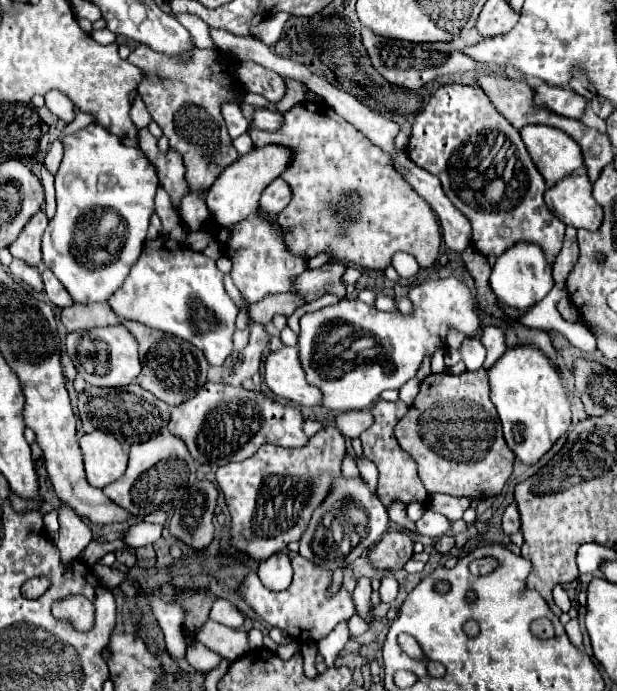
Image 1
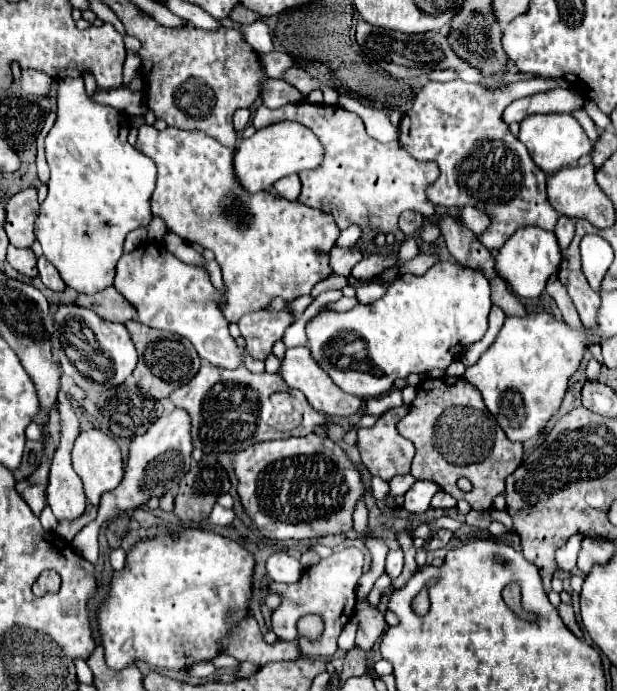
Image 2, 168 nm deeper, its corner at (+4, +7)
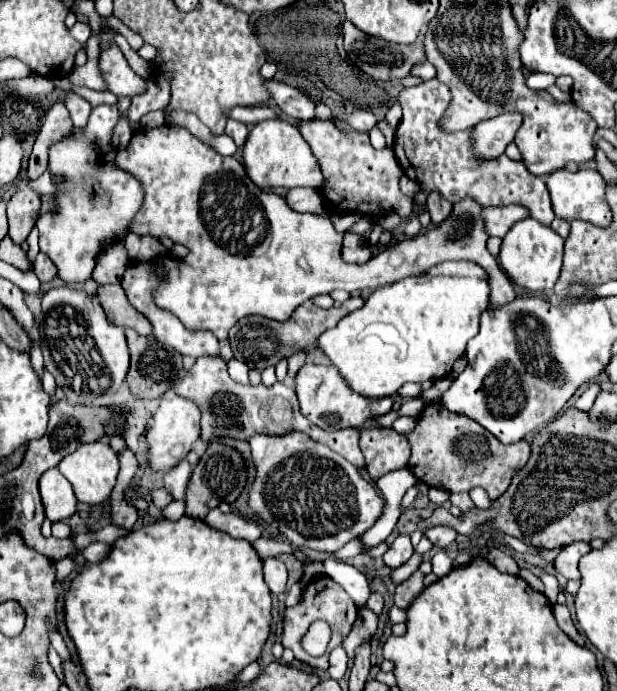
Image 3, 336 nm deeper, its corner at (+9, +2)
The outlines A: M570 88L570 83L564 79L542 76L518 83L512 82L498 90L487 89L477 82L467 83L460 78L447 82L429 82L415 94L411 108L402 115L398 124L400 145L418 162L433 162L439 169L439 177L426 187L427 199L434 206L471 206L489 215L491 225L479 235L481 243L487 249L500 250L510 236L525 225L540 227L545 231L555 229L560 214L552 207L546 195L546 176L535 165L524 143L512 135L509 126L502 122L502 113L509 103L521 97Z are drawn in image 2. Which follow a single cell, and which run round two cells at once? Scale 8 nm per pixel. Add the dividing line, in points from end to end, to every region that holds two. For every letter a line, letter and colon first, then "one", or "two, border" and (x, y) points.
A: one

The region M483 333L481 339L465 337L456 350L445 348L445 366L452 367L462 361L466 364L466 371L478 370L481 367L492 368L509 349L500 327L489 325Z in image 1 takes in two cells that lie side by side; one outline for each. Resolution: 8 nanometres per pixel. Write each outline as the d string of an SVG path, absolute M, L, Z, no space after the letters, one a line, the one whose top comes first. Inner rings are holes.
M487 326L481 336L481 342L486 348L486 358L483 363L483 368L490 369L509 349L505 344L505 335L500 327Z
M465 337L459 348L445 348L444 360L448 367L454 366L457 362L466 364L466 371L478 370L483 367L486 358L486 348L481 339L476 337Z

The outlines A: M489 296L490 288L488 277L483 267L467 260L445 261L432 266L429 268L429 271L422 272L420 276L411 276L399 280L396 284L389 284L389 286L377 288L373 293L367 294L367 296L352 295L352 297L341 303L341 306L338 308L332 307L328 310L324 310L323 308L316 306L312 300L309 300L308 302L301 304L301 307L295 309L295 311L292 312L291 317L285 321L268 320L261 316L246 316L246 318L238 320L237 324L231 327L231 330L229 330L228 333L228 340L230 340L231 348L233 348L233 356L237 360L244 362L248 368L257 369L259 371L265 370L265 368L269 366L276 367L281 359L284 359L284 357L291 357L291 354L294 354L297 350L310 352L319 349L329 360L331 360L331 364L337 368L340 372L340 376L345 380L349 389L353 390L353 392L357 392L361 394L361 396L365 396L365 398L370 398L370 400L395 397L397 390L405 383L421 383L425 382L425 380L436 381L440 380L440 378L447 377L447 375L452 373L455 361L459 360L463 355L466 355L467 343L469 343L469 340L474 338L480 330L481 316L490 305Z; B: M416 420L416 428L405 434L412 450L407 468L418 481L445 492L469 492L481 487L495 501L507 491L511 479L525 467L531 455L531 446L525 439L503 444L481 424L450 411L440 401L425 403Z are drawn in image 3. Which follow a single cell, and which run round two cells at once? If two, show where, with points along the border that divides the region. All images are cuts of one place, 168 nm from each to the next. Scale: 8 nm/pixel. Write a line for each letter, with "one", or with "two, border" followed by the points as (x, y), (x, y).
A: two, border (365, 296), (361, 307), (347, 313), (316, 339), (317, 348)
B: one

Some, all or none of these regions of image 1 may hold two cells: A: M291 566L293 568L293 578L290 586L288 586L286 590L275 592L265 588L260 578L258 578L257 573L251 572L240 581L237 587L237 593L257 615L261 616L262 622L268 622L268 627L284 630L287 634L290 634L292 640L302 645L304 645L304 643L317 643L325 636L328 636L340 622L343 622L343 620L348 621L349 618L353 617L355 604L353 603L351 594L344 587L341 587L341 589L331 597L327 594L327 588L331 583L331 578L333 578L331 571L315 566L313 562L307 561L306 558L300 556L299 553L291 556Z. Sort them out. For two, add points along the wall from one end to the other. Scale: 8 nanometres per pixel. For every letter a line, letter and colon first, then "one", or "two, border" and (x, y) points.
A: one

